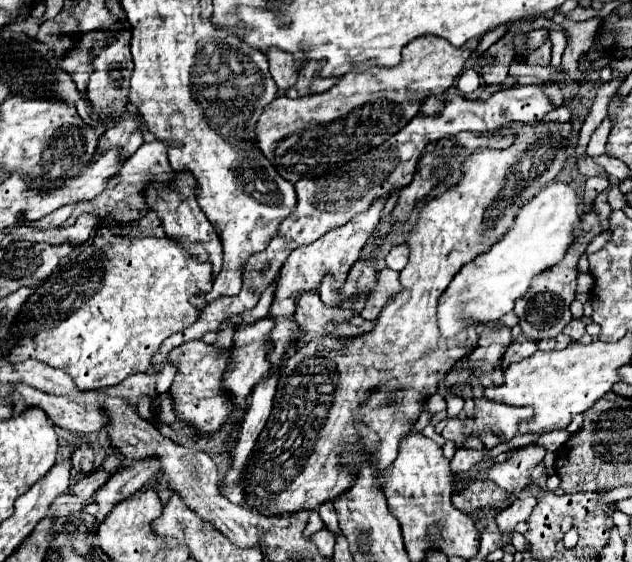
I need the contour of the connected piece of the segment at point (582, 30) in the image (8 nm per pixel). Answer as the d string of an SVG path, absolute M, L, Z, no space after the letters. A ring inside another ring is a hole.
M593 17L589 21L563 21L563 29L567 31L569 39L567 39L567 49L563 53L563 61L561 61L561 69L569 73L569 79L577 79L577 81L583 81L585 75L577 73L577 63L579 63L579 57L583 53L589 51L595 35L597 35L597 29L599 29L599 23L601 19L599 17Z

